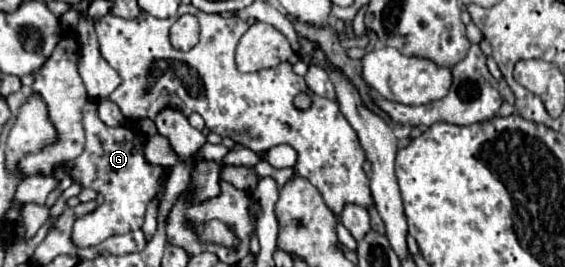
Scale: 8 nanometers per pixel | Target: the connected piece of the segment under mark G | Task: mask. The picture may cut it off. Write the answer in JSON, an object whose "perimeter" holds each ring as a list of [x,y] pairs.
{"perimeter":[[[87,102],[83,108],[83,126],[87,134],[85,152],[69,162],[73,166],[73,178],[83,188],[93,188],[105,196],[104,202],[92,213],[78,218],[72,227],[71,240],[77,248],[93,248],[115,234],[127,234],[143,226],[147,204],[153,196],[161,196],[167,170],[161,166],[149,166],[143,156],[143,138],[135,130],[125,126],[111,128],[97,116],[97,104]]]}

